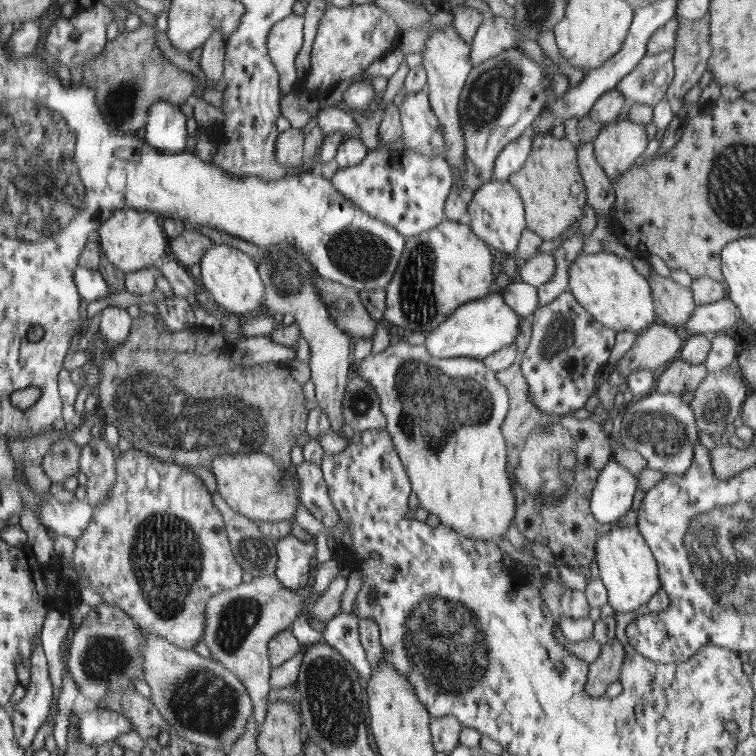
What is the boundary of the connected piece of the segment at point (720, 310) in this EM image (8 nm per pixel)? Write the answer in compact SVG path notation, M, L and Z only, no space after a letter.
M729 297L716 302L696 306L686 321L686 332L690 335L716 332L736 322L736 304Z

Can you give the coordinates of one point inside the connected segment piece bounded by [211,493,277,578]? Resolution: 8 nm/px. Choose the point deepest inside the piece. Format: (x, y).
(256, 553)

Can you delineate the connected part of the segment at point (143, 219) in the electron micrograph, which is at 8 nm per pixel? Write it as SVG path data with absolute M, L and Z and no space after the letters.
M118 209L97 230L99 242L110 263L125 274L152 267L166 252L166 238L158 224L158 214L136 209Z

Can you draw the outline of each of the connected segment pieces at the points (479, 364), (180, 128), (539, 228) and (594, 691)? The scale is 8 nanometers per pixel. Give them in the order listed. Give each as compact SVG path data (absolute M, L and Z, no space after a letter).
M401 341L395 346L389 346L381 354L370 354L362 363L358 365L358 376L364 378L375 387L376 393L380 397L384 417L387 419L388 430L399 453L403 457L403 465L407 469L407 474L411 476L412 487L416 492L416 506L422 506L428 510L433 521L440 522L462 533L472 539L482 539L482 541L494 541L498 544L501 537L506 538L506 531L510 524L515 522L516 498L510 492L510 480L506 474L506 447L500 428L506 417L509 408L508 394L506 388L496 380L494 372L488 370L488 366L483 360L476 358L435 358L426 350L424 345L412 345L410 342Z
M168 101L152 104L144 140L159 152L181 154L186 147L186 116Z
M535 136L528 160L510 178L512 186L522 195L527 208L528 228L542 240L560 238L560 234L582 218L586 204L586 188L576 162L576 148L565 137Z
M618 639L607 642L600 650L600 656L589 665L591 674L588 677L587 692L594 697L604 696L608 684L616 682L624 662L624 646Z

